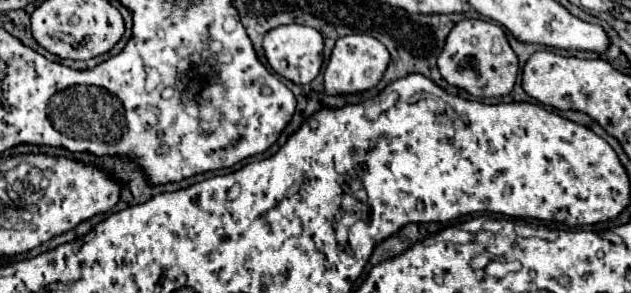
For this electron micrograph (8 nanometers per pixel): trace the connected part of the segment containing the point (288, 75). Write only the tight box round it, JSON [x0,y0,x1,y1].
[264,25,324,83]

